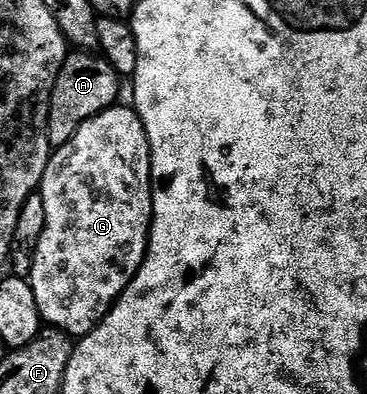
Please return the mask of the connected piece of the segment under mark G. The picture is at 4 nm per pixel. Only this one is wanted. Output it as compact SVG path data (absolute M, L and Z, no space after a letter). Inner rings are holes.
M114 104L108 110L99 112L94 118L84 122L75 132L75 136L67 140L67 144L56 147L49 155L49 163L39 187L47 220L43 224L43 236L39 236L39 244L33 250L33 263L27 281L35 292L35 304L39 304L42 323L54 330L62 330L77 340L84 338L109 315L109 310L117 303L118 296L125 291L127 284L131 284L135 272L139 272L145 259L145 249L149 246L149 226L153 223L153 173L149 159L149 141L143 120L136 109L129 104L121 105Z

